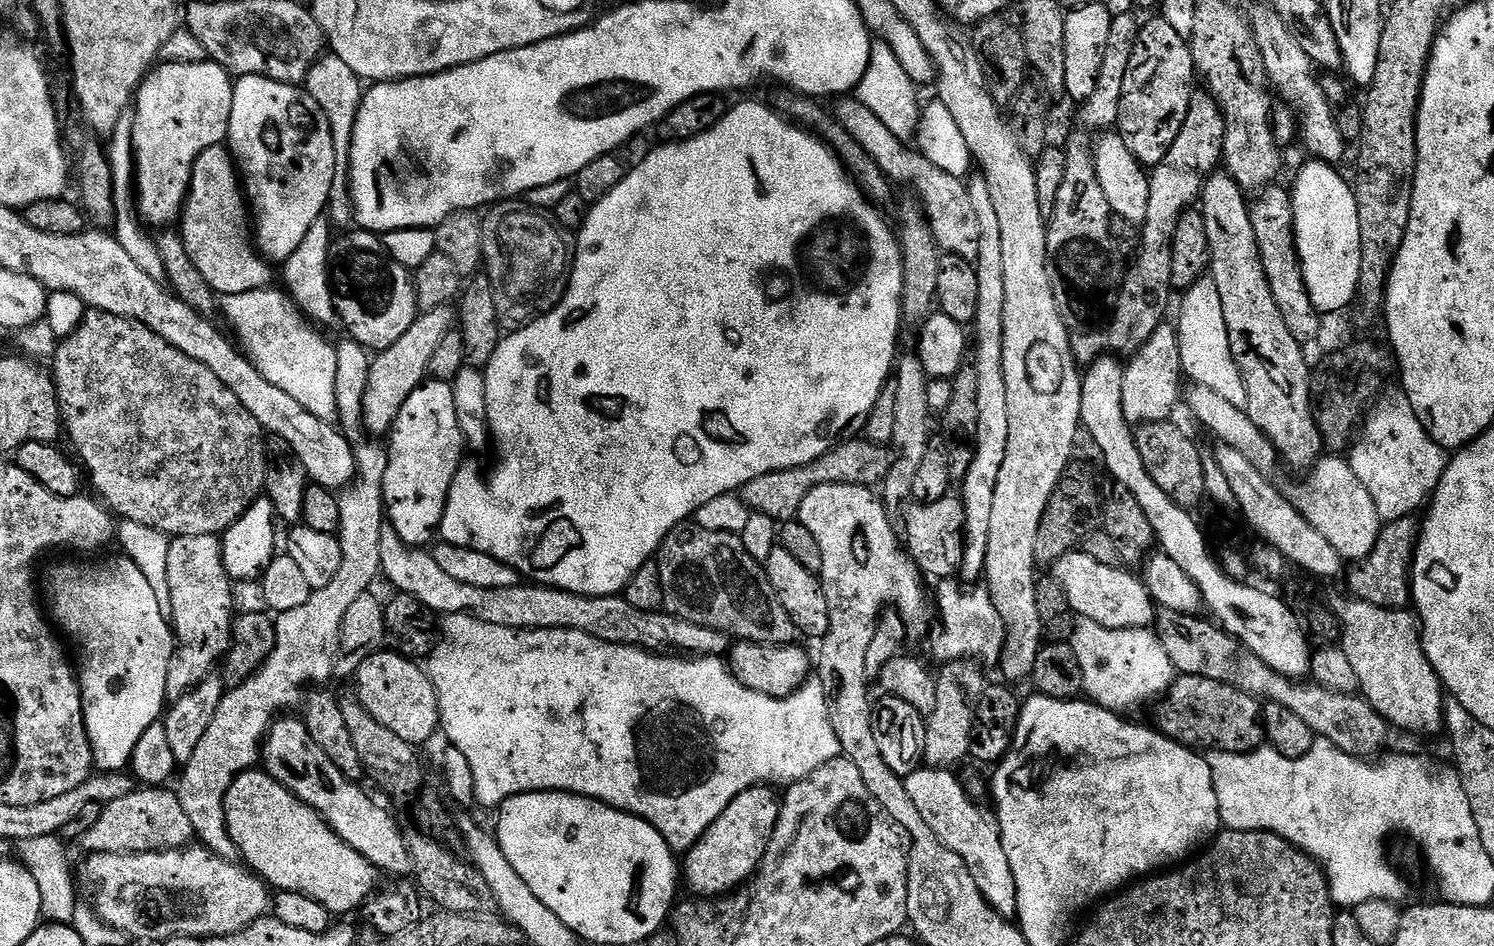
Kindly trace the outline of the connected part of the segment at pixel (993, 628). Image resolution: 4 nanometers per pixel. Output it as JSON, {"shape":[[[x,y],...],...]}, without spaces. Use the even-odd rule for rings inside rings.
{"shape":[[[944,578],[934,588],[934,608],[940,611],[940,628],[933,627],[930,632],[932,636],[932,652],[940,659],[940,662],[949,660],[975,660],[981,665],[995,665],[999,661],[1004,650],[1004,623],[998,614],[998,610],[992,601],[992,595],[984,586],[965,586],[959,579]]]}

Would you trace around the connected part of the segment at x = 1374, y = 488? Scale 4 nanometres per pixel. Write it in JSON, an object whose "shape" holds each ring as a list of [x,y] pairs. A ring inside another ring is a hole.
{"shape":[[[1397,394],[1382,397],[1376,413],[1371,416],[1372,413],[1363,421],[1362,431],[1350,448],[1354,474],[1358,474],[1358,482],[1370,490],[1370,498],[1374,498],[1374,506],[1378,506],[1381,521],[1412,516],[1429,503],[1448,466],[1449,457],[1445,449],[1430,438],[1409,406],[1407,396]]]}

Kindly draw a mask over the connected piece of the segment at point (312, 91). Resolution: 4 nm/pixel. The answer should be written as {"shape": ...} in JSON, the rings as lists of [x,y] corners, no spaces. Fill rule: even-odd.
{"shape":[[[333,54],[321,55],[315,66],[308,71],[306,90],[322,106],[322,114],[330,122],[330,130],[334,134],[334,150],[336,151],[336,173],[330,190],[326,216],[337,229],[347,229],[354,220],[354,196],[350,191],[350,153],[354,138],[354,122],[358,122],[358,110],[364,100],[365,89],[362,80],[350,70],[341,58]]]}

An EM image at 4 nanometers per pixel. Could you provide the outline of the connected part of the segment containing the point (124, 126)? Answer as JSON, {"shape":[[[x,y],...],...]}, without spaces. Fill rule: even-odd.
{"shape":[[[128,105],[123,108],[122,115],[118,118],[112,134],[108,138],[106,151],[111,168],[111,181],[114,186],[114,208],[115,222],[112,227],[112,233],[116,241],[126,254],[150,278],[163,283],[167,276],[165,274],[165,262],[162,261],[159,245],[150,238],[148,231],[143,225],[139,215],[139,207],[135,200],[135,152],[133,150],[133,130],[137,112],[135,105]]]}

